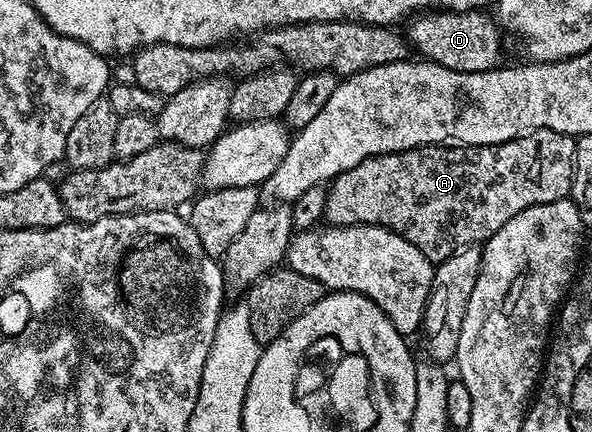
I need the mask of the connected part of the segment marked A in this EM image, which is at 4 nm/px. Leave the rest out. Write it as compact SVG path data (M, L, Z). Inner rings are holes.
M538 129L534 135L515 137L501 145L419 145L401 153L374 155L332 178L323 220L332 227L381 225L393 229L414 243L428 261L439 263L467 245L489 241L514 215L530 206L565 200L572 191L575 158L576 138L549 129Z

